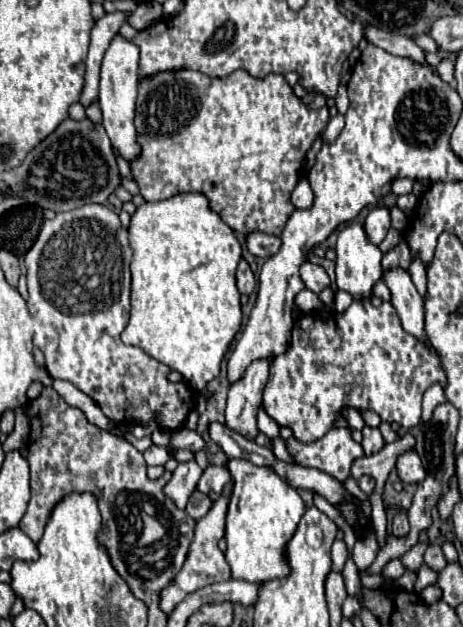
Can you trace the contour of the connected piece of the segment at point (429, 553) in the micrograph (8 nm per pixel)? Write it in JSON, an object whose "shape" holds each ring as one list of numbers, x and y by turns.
{"shape":[[429,545,429,547,427,547,427,551,425,551,425,563,427,563,431,569,435,569,435,571,441,571,441,569,447,565,445,555,443,555,443,551,441,551,439,545]]}

